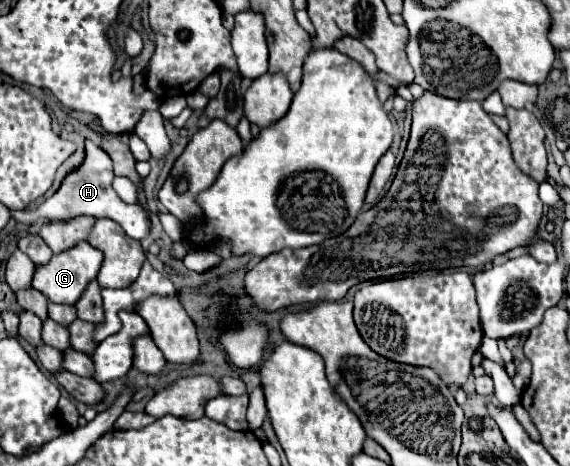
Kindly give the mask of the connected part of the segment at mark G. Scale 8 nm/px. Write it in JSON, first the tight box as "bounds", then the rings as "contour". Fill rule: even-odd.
{"bounds":[32,241,104,305],"contour":[[[80,241],[74,249],[52,255],[52,261],[48,261],[46,265],[36,265],[36,271],[34,271],[34,277],[32,277],[32,287],[38,289],[40,293],[44,293],[52,303],[74,305],[74,301],[80,299],[86,285],[92,279],[96,279],[100,265],[102,265],[102,259],[104,259],[102,251],[94,249],[86,241]]]}

